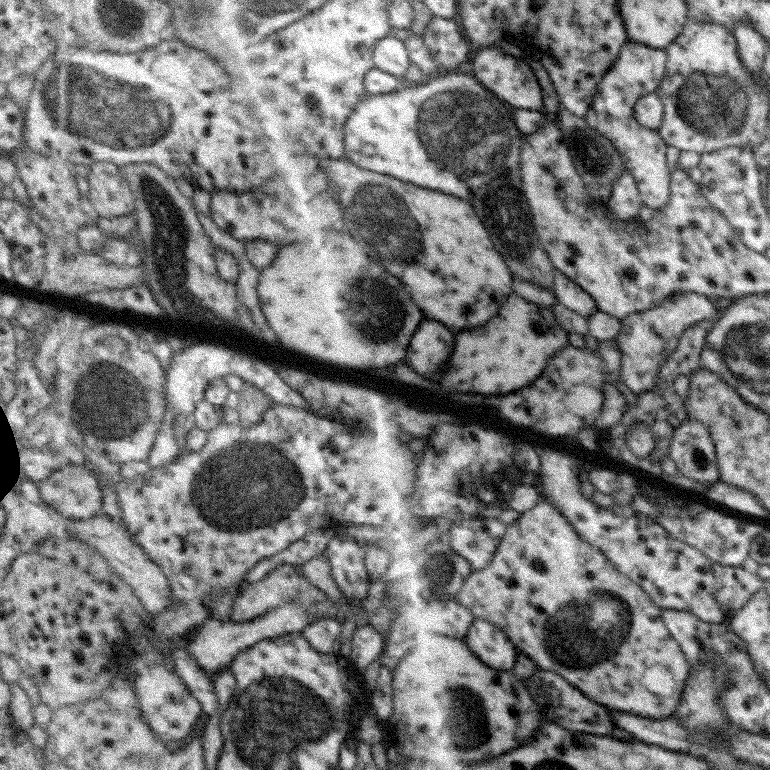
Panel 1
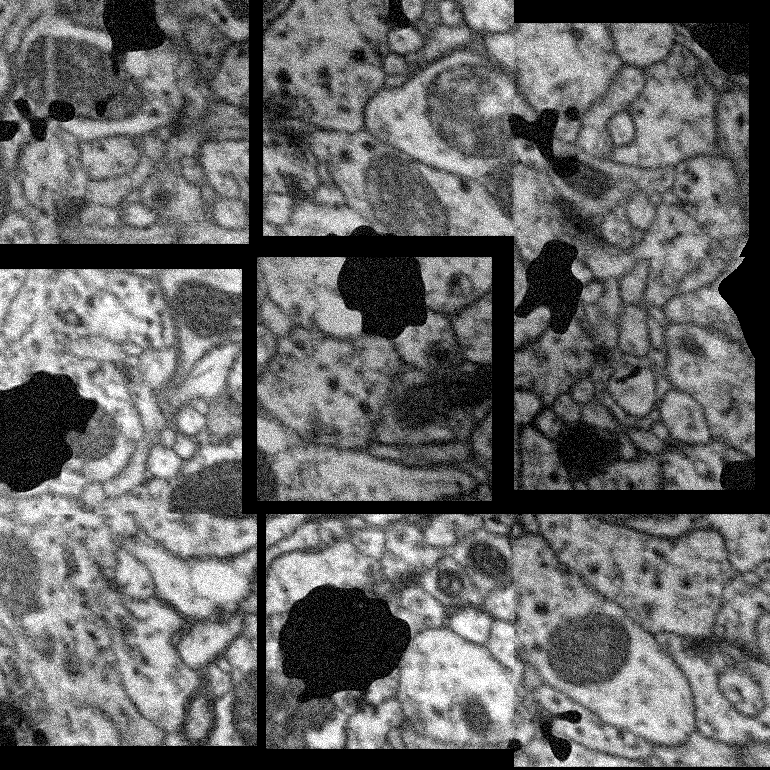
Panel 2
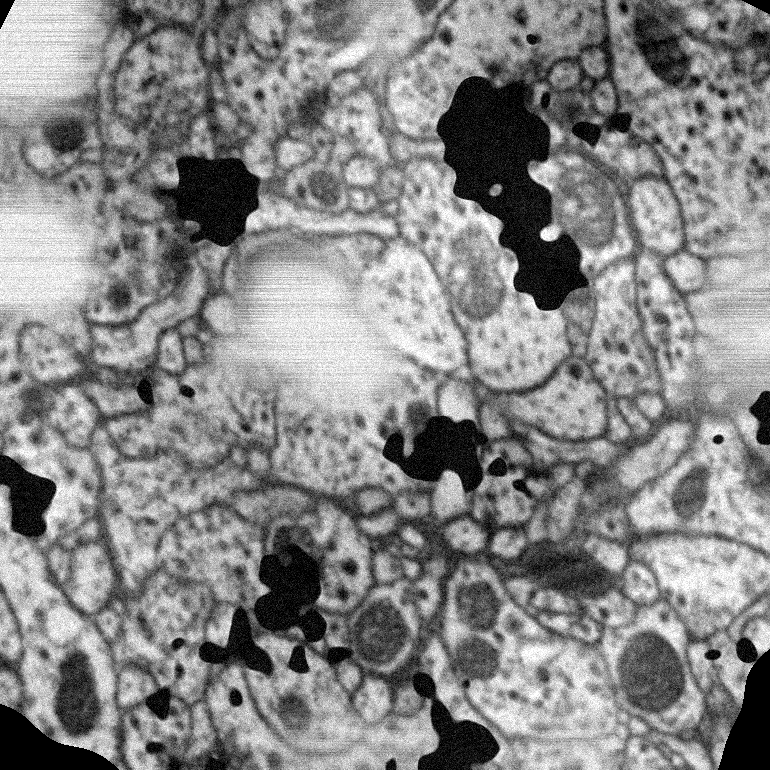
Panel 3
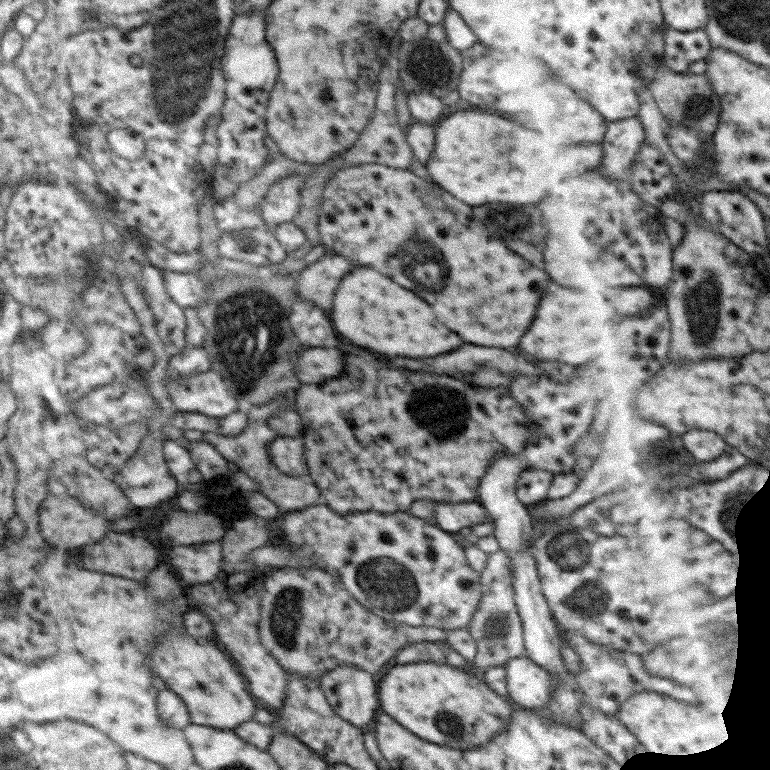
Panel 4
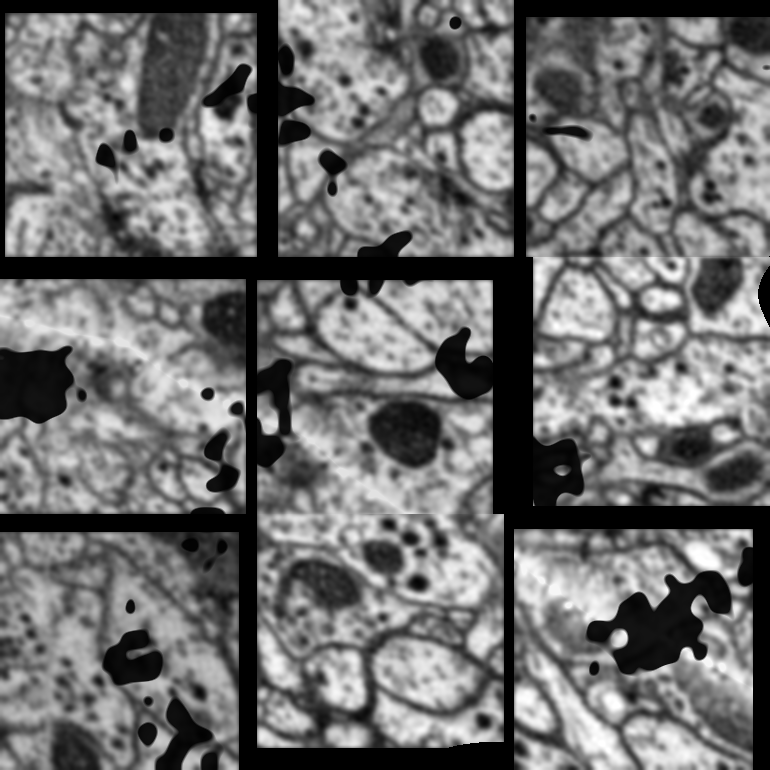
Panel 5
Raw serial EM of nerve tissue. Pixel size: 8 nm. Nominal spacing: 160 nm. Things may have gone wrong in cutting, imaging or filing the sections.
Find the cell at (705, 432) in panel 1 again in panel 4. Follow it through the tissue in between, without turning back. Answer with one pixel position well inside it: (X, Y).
(705, 445)

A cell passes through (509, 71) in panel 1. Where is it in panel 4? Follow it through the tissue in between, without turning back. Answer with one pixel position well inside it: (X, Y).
(558, 115)

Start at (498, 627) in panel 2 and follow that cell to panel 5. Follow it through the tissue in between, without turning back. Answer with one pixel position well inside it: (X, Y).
(532, 709)

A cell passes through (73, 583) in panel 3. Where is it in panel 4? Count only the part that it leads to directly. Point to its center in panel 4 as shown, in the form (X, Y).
(205, 675)

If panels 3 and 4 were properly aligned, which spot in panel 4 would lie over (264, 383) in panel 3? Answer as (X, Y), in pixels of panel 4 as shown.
(279, 445)

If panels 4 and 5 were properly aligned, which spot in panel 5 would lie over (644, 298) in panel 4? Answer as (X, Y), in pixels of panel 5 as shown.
(659, 294)

